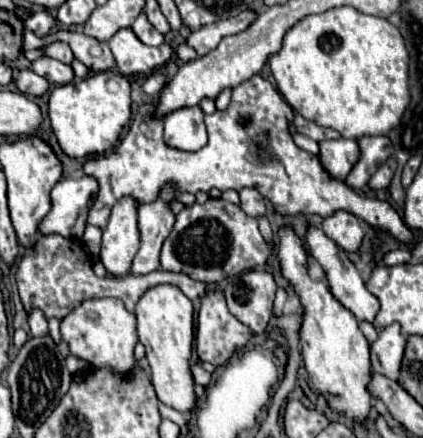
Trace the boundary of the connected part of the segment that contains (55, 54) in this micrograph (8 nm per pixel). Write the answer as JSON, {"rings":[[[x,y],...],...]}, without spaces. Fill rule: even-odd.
{"rings":[[[55,41],[55,43],[47,45],[47,47],[45,47],[45,55],[47,55],[47,57],[53,57],[53,59],[57,59],[57,61],[63,61],[63,63],[67,63],[67,65],[73,61],[73,51],[71,51],[71,47],[69,47],[67,43],[61,43],[61,41]]]}

